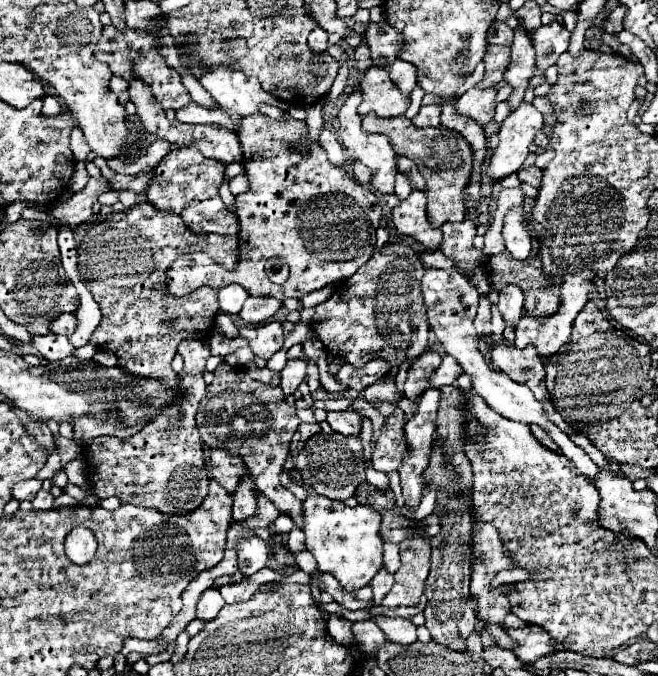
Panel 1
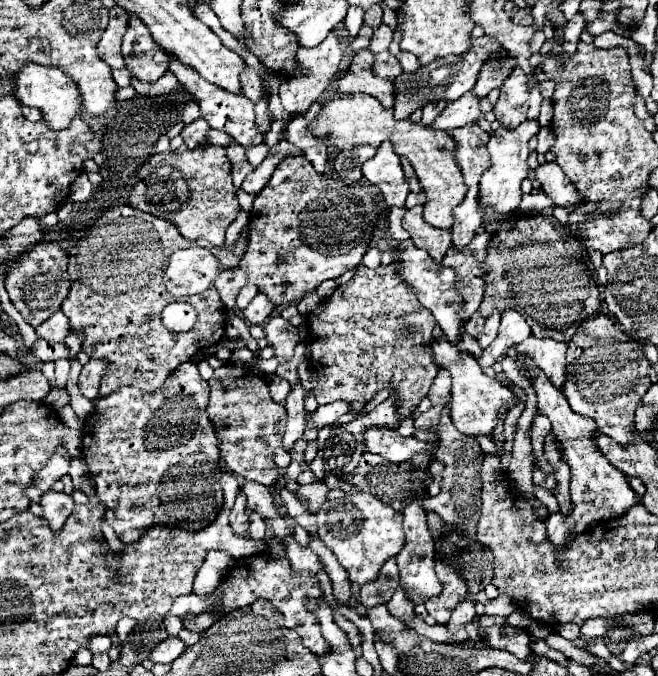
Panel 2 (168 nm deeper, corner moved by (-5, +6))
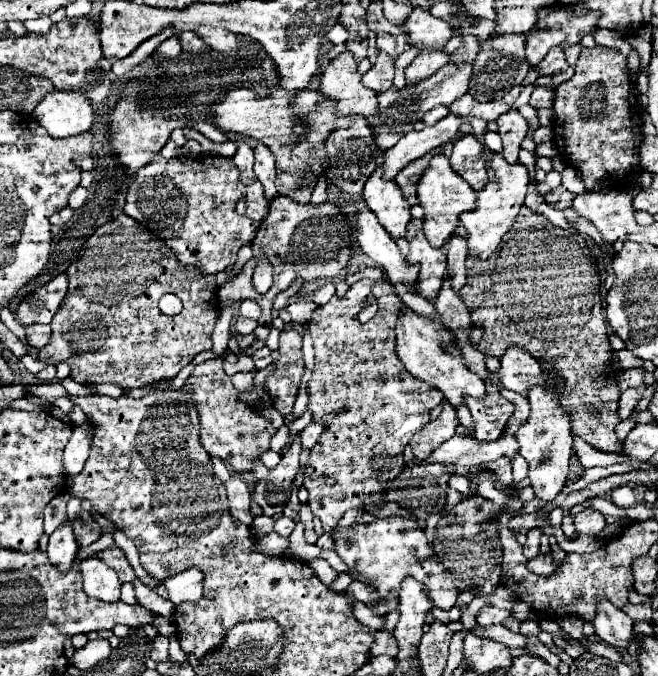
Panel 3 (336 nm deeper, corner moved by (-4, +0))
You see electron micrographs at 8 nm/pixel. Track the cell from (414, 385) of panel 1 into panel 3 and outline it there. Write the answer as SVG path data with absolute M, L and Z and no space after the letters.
M444 400L444 410L442 414L432 420L430 424L426 424L418 434L414 434L414 438L410 440L410 446L412 446L412 452L414 456L422 462L426 460L442 442L450 440L458 428L458 418L456 418L456 412L452 408L450 402Z

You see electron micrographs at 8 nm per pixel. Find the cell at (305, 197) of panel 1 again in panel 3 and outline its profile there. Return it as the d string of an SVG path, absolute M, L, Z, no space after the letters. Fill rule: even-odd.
M288 196L274 198L274 202L270 202L268 216L260 222L258 234L252 240L254 258L250 258L250 262L244 264L244 270L240 276L226 282L218 290L222 308L226 308L230 302L250 298L250 300L258 302L262 308L260 324L268 326L272 322L270 310L272 310L276 294L286 290L296 278L304 278L308 282L308 280L316 280L316 278L338 276L350 260L350 252L352 252L350 242L352 242L350 222L340 214L340 210L334 204L324 202L320 206L312 206L312 204L292 202ZM260 254L266 254L274 266L274 284L272 284L270 292L264 296L256 294L252 288L252 272L254 272L254 266L256 266L256 260ZM304 268L314 268L314 272L306 272Z

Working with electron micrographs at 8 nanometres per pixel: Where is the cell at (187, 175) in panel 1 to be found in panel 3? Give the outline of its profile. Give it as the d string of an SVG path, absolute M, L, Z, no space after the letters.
M158 154L158 158L138 170L134 184L128 188L126 194L124 214L146 226L160 240L166 240L166 246L174 250L174 256L178 264L182 264L182 268L192 266L198 268L200 274L218 274L236 262L238 250L254 240L259 228L259 223L236 212L236 202L246 194L246 186L242 186L238 174L240 172L232 158L202 154L198 158L178 156L166 160Z

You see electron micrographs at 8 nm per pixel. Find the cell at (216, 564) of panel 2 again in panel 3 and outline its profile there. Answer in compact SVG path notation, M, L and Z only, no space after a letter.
M190 568L180 572L164 582L168 590L168 599L174 604L183 603L184 600L198 600L202 597L204 574L198 568Z

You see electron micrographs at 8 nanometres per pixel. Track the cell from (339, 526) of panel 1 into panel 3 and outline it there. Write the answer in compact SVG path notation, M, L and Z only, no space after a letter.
M372 514L366 516L366 524L358 524L352 530L340 528L334 536L336 554L358 574L372 580L378 594L388 598L390 594L398 594L400 584L406 576L416 578L424 586L428 586L428 596L440 610L450 610L456 604L460 588L454 582L454 576L442 566L434 548L428 544L424 530L410 518L390 516L376 518Z

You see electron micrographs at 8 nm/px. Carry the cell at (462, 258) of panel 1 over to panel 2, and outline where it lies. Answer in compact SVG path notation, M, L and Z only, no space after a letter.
M484 232L477 234L469 248L455 248L451 246L443 258L445 266L453 266L459 282L457 282L457 292L465 300L465 320L479 308L485 292L485 280L483 280L483 260L487 256L487 244L491 240L491 234Z

